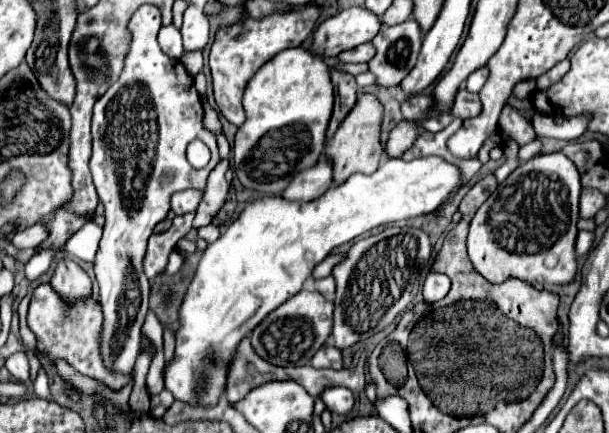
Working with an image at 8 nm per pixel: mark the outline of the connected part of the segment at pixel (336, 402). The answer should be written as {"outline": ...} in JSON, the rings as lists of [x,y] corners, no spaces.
{"outline":[[[332,387],[332,389],[326,389],[324,395],[322,395],[322,401],[328,405],[328,409],[336,415],[342,415],[342,417],[348,417],[350,411],[354,409],[354,395],[350,389],[346,387]]]}

